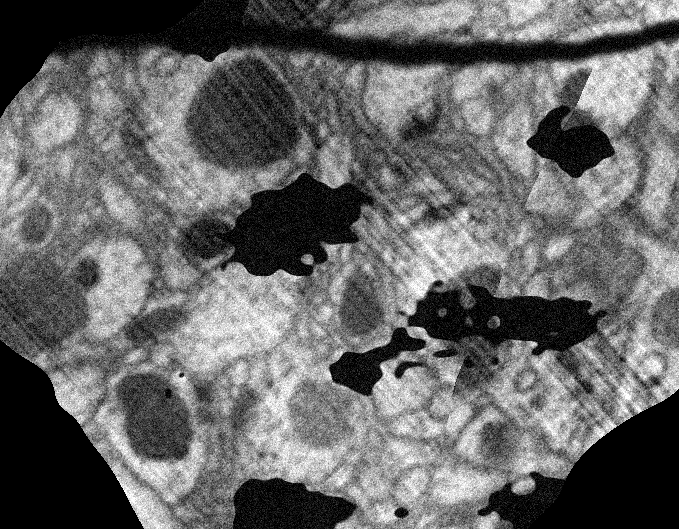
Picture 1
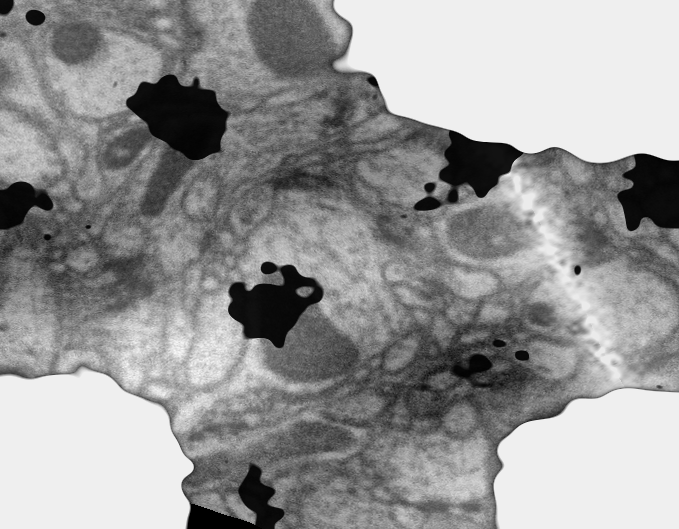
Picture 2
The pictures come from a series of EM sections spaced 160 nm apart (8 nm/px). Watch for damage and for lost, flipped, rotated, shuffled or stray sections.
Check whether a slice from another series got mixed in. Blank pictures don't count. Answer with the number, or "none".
none

